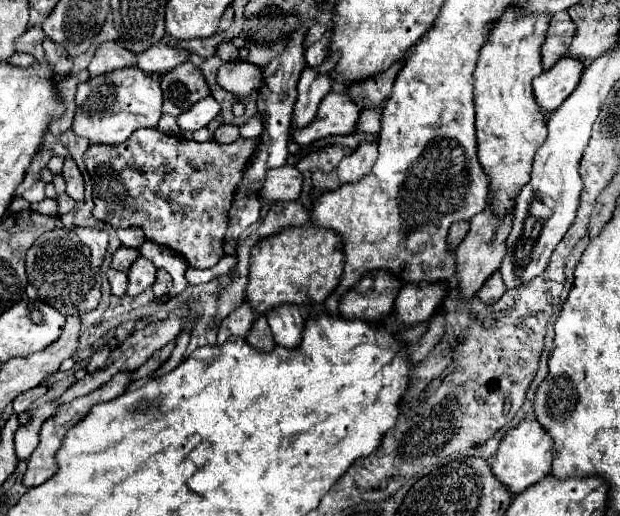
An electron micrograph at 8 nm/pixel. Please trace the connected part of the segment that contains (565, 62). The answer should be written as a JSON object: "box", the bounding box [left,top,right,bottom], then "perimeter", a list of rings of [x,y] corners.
{"box":[533,56,585,112],"perimeter":[[[563,56],[551,70],[543,72],[533,80],[533,90],[539,106],[547,112],[553,112],[561,102],[577,88],[581,72],[585,66],[573,56]]]}

